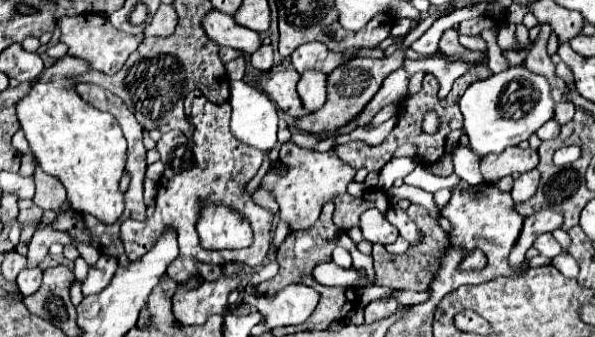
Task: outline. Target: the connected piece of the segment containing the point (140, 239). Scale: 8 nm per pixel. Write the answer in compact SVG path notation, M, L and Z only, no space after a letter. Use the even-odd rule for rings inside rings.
M198 89L190 91L184 98L184 108L188 121L196 127L192 139L186 139L180 135L180 131L168 131L162 135L158 141L156 149L162 155L162 161L166 163L164 169L164 179L158 183L158 195L156 195L156 209L154 213L144 219L140 225L136 221L136 227L130 227L130 221L122 223L122 241L126 247L126 255L130 261L140 259L152 245L166 227L174 227L176 237L178 237L178 247L180 255L170 263L168 275L174 281L190 281L198 273L196 263L212 263L212 265L224 265L226 261L240 261L250 265L252 269L260 267L264 261L270 245L272 245L272 227L274 227L274 213L268 209L262 209L252 201L252 193L246 193L246 185L252 181L252 177L258 173L264 153L240 143L230 135L230 105L222 103L210 103ZM200 199L220 199L222 205L234 207L240 211L254 229L254 243L248 249L240 251L206 251L198 243L198 233L196 233L196 221L200 215Z

